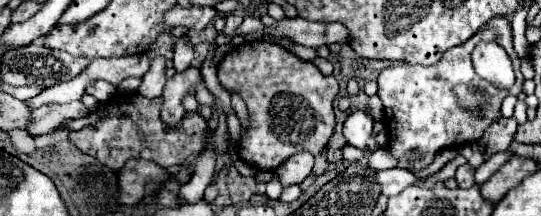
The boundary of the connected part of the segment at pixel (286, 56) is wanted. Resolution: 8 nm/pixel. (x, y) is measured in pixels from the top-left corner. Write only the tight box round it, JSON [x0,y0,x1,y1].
[218,40,338,172]

